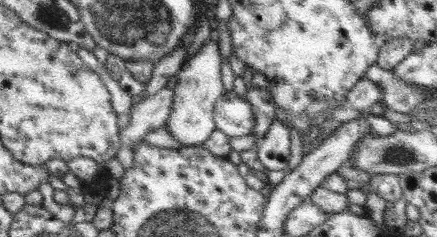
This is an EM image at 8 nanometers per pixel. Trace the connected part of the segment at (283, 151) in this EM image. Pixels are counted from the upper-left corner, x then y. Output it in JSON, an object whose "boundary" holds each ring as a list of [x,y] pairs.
{"boundary":[[[275,117],[269,125],[269,129],[259,139],[257,147],[257,161],[269,169],[269,171],[287,171],[289,161],[289,135],[287,135],[287,123],[279,123]]]}

